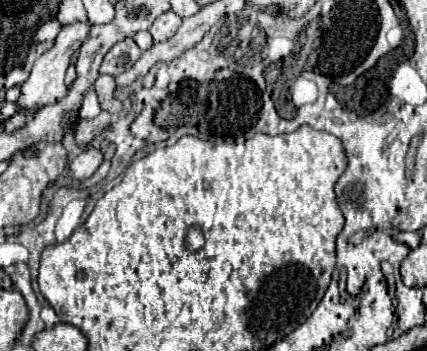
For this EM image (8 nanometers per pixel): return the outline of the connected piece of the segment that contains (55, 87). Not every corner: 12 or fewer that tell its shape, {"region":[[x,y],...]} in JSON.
{"region":[[88,20],[60,28],[36,60],[18,104],[64,100],[64,72],[88,40]]}

